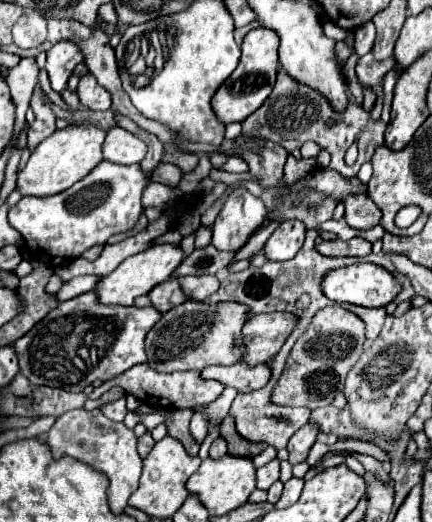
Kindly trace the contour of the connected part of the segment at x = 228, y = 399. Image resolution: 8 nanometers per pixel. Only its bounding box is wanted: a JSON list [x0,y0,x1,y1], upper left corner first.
[194,388,236,430]

